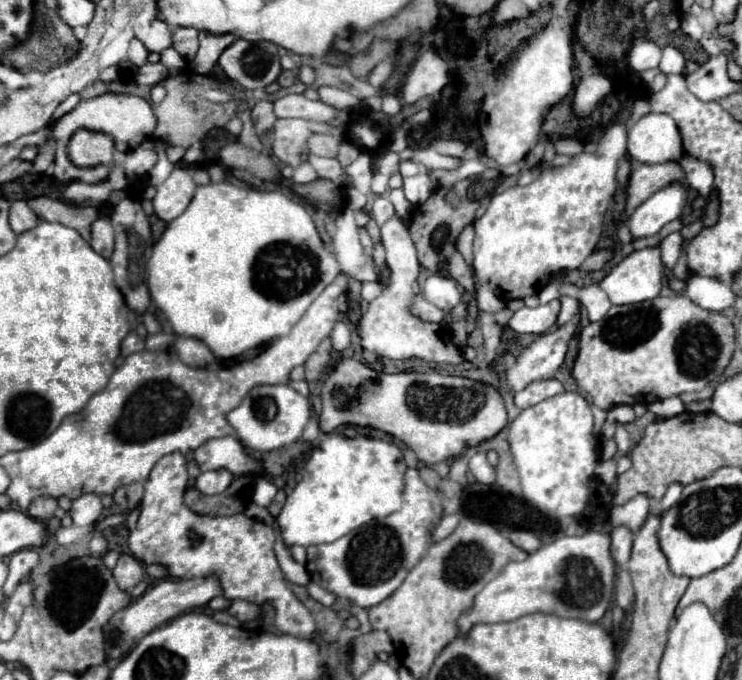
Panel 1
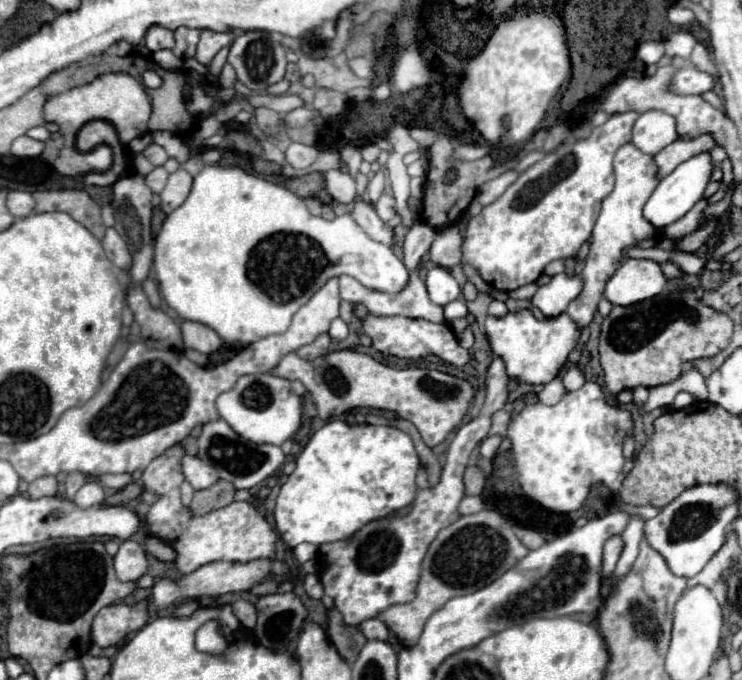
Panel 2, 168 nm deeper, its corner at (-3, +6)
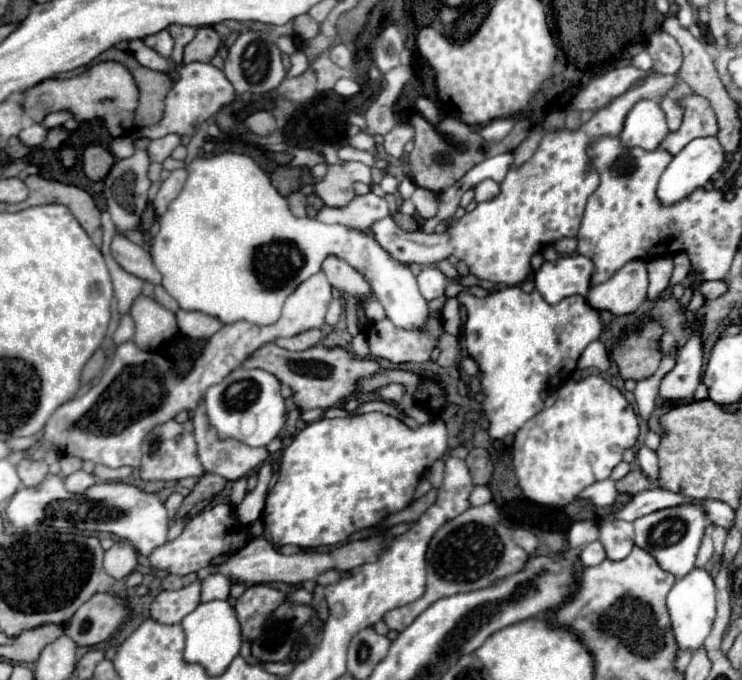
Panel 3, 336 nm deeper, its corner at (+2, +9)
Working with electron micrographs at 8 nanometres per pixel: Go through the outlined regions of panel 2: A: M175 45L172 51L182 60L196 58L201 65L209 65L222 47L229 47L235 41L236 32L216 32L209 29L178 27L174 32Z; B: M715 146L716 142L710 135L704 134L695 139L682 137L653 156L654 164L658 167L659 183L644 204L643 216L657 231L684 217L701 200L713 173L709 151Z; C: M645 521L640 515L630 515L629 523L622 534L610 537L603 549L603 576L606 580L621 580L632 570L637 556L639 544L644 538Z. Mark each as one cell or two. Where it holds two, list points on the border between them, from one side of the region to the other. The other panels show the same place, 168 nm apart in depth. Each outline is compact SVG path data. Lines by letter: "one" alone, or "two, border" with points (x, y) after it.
A: two, border (201, 30), (196, 45), (195, 57)
B: two, border (708, 152), (700, 152), (684, 160), (659, 180)
C: two, border (621, 534), (623, 545), (612, 574), (613, 576)

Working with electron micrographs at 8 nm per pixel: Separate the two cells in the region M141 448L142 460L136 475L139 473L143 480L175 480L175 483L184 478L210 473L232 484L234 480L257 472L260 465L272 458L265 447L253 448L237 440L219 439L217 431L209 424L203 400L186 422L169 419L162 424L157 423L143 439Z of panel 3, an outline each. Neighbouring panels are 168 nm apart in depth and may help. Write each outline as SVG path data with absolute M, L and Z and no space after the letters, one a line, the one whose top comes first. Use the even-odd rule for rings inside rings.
M204 401L198 403L195 411L191 412L192 422L194 424L194 437L197 444L197 456L205 473L216 474L224 478L227 483L232 484L234 480L248 477L253 472L257 472L260 465L265 461L271 460L272 456L265 447L253 448L233 439L219 439L217 431L210 426L206 416L206 406Z
M191 416L186 422L169 419L162 424L157 423L143 439L141 448L142 460L136 475L139 473L143 480L175 480L175 483L179 483L181 479L201 477L206 474L197 456L197 444Z

